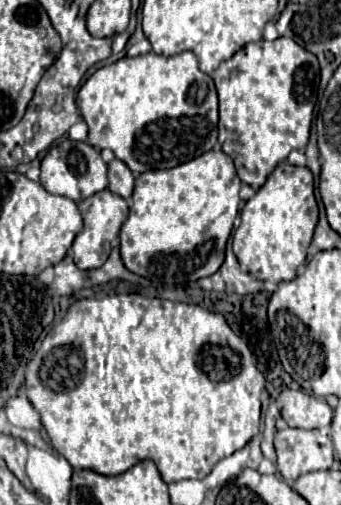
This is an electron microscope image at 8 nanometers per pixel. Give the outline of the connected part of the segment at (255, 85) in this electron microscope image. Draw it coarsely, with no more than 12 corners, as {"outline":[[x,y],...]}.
{"outline":[[293,38],[213,72],[219,144],[259,190],[305,150],[319,64]]}

